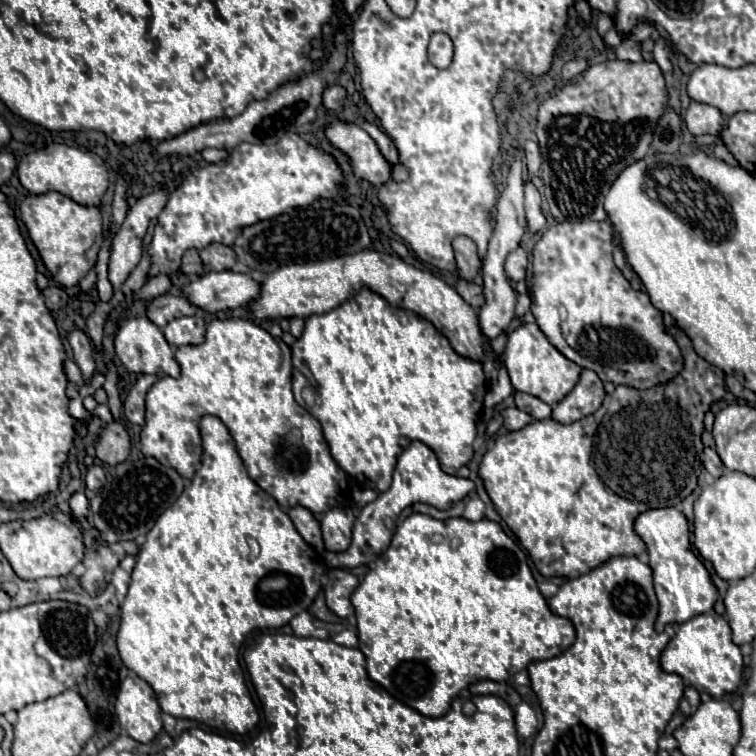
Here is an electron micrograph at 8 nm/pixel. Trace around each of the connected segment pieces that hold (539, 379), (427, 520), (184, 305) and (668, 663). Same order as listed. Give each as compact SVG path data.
M522 324L510 334L508 344L506 344L506 368L508 368L514 390L532 394L550 406L558 404L574 388L574 384L578 382L578 376L582 372L582 368L578 364L574 364L566 356L562 356L546 340L546 336L542 334L542 330L536 324Z
M412 514L408 516L402 526L394 532L390 548L374 562L374 568L366 574L362 584L352 594L352 604L356 608L358 618L358 640L360 650L366 656L366 670L368 676L378 682L382 688L386 688L396 700L402 704L418 710L424 716L444 716L452 704L452 698L466 686L476 684L478 680L494 680L494 682L510 682L516 672L524 670L534 660L548 660L562 652L566 652L576 638L576 630L568 618L556 616L550 612L544 596L538 590L538 584L530 572L528 556L520 548L516 540L512 540L504 528L498 522L492 522L488 518L480 522L468 522L466 518L448 518L448 520L436 520L426 514Z
M164 294L154 298L154 302L148 306L148 318L159 328L163 328L168 320L180 318L180 316L194 316L200 308L190 304L186 296L172 296Z
M712 612L690 618L680 624L676 636L664 648L660 656L660 664L666 672L674 672L684 678L684 682L698 692L706 692L712 698L722 698L724 694L734 692L742 680L742 654L740 648L732 642L732 632L728 622Z

